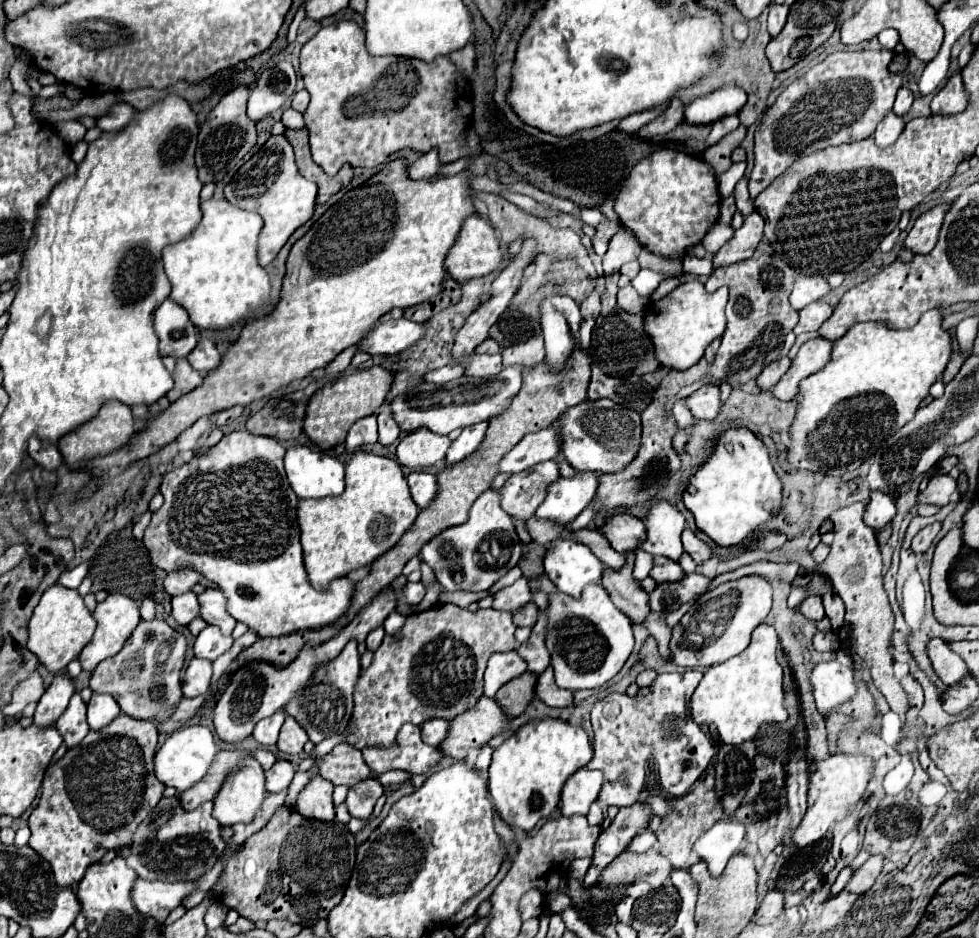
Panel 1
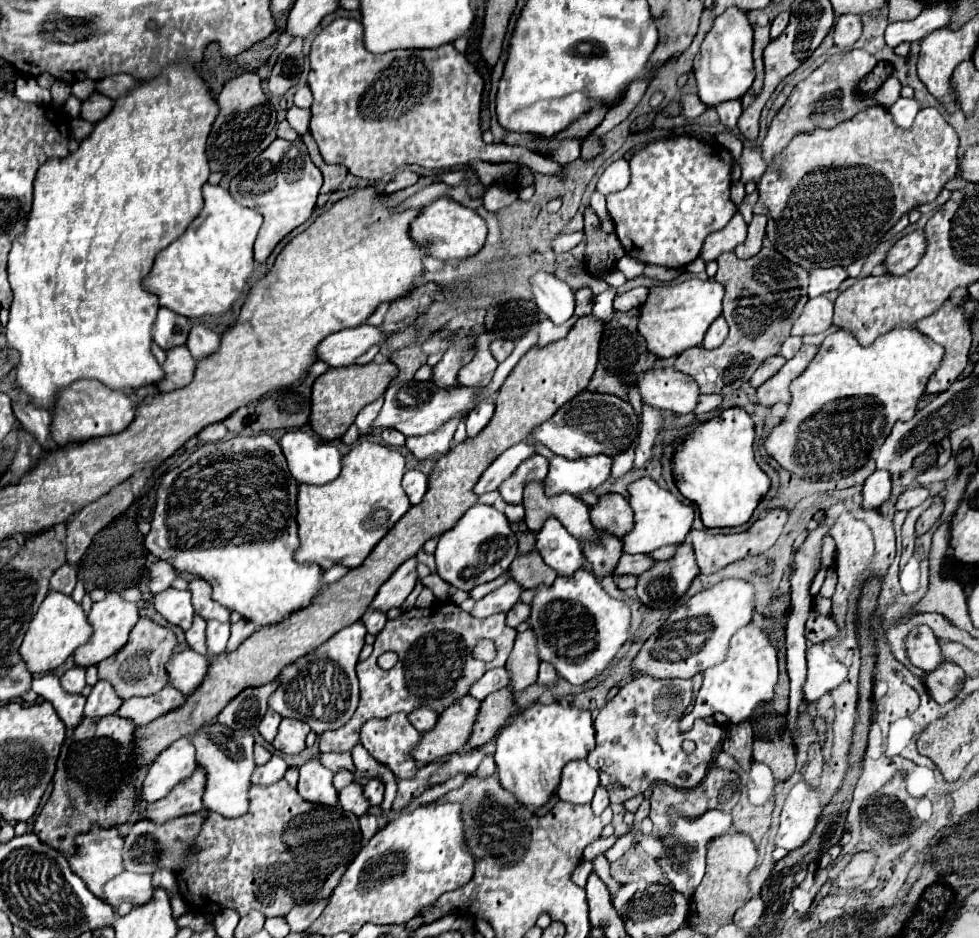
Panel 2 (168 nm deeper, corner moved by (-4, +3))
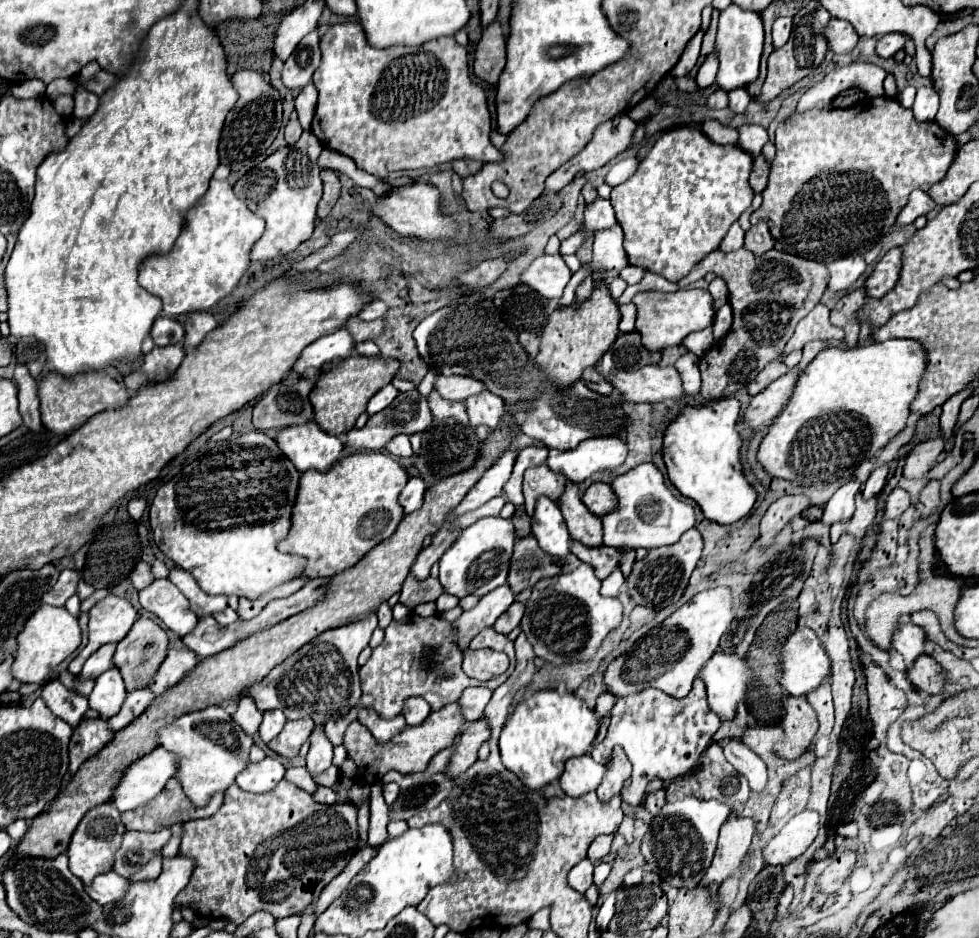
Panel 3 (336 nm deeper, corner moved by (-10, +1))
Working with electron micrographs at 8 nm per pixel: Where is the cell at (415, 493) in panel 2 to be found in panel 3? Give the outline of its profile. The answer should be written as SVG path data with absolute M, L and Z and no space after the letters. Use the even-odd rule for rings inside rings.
M413 476L413 478L409 478L409 482L405 484L405 488L403 488L401 496L399 496L399 502L401 502L405 514L415 512L415 510L421 508L425 490L427 490L427 484L425 484L425 480L423 480L421 476Z

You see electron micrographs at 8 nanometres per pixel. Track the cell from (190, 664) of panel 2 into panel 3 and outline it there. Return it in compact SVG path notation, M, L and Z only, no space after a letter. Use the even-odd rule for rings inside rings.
M171 648L167 652L167 658L161 664L159 672L155 674L153 682L149 684L149 688L155 694L163 694L165 690L171 690L173 686L177 686L177 682L181 682L181 678L185 678L185 674L189 674L197 666L197 662L199 662L199 658L191 650Z

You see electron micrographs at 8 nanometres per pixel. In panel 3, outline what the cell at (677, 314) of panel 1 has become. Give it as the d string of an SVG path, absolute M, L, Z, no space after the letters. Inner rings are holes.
M691 288L691 290L677 290L673 294L665 292L639 292L633 298L637 306L637 332L643 336L643 346L651 352L661 352L665 348L681 346L683 340L697 330L705 330L713 324L715 308L713 296L707 290Z

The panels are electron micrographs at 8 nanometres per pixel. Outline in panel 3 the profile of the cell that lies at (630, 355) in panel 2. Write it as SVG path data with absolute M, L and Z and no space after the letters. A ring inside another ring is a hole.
M625 332L619 334L613 348L613 362L617 370L641 370L649 364L659 364L661 352L649 352L641 344L641 334Z

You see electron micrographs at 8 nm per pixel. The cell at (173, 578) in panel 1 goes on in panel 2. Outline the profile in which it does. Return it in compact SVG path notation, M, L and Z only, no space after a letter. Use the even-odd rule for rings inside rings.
M163 560L155 562L151 568L149 568L149 590L155 594L155 592L163 592L171 586L173 578L177 576L175 568Z

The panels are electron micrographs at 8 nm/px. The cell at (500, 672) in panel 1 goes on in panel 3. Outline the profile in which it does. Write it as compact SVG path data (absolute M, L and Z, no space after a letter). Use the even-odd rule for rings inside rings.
M475 686L475 688L467 688L461 698L459 698L459 704L463 708L463 714L465 714L465 720L479 720L485 712L485 706L489 704L493 696L493 690L489 690L487 686Z

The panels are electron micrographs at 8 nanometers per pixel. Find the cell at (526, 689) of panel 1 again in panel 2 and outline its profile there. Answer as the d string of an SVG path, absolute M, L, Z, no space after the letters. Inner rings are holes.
M503 688L487 696L487 700L481 702L473 732L467 740L467 748L481 748L485 742L489 742L505 726L505 722L515 710L517 708L509 688Z

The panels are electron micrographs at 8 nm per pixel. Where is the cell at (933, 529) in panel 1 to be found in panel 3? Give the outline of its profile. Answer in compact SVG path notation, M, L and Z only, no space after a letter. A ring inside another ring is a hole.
M931 480L923 492L921 492L921 500L917 504L917 512L921 518L929 518L931 512L941 504L941 498L939 498L939 482L937 480Z

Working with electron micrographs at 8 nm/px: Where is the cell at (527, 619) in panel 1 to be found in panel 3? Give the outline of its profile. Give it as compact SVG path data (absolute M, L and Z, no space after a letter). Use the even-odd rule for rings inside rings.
M515 602L505 614L501 614L501 618L495 622L495 630L501 632L501 634L509 634L511 630L515 630L521 622L525 614L525 606L521 602Z

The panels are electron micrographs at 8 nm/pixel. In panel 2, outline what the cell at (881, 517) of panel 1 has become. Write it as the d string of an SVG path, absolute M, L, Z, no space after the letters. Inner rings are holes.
M875 470L863 484L863 508L877 510L891 496L891 474L887 470Z

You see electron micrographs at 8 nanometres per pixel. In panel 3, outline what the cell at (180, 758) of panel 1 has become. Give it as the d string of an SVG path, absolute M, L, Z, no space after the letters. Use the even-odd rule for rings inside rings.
M157 748L141 760L133 762L125 776L121 778L113 804L119 812L135 810L139 806L149 804L157 794L161 794L167 780L177 774L177 758L173 752L165 748Z

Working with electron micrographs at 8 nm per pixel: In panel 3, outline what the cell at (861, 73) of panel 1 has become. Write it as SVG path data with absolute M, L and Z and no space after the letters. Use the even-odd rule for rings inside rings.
M851 62L847 66L831 70L821 82L811 86L799 100L797 112L805 112L811 108L829 110L835 96L847 88L863 88L869 92L871 98L883 94L883 80L885 70L871 62Z

